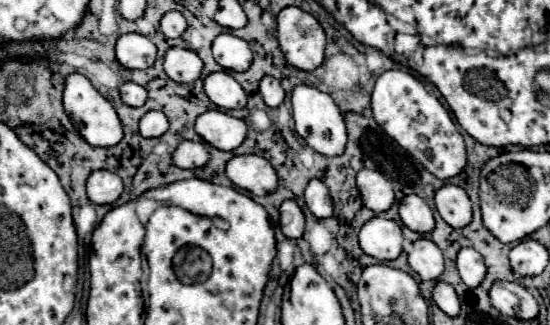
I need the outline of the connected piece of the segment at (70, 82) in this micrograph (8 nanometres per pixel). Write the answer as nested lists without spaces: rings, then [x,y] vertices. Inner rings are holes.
[[[72,73],[66,79],[66,89],[64,89],[64,109],[68,113],[68,117],[72,119],[74,127],[78,127],[80,135],[92,145],[92,147],[114,147],[122,141],[124,131],[122,131],[122,123],[112,107],[110,101],[106,101],[94,87],[92,83],[80,75],[80,73]]]

